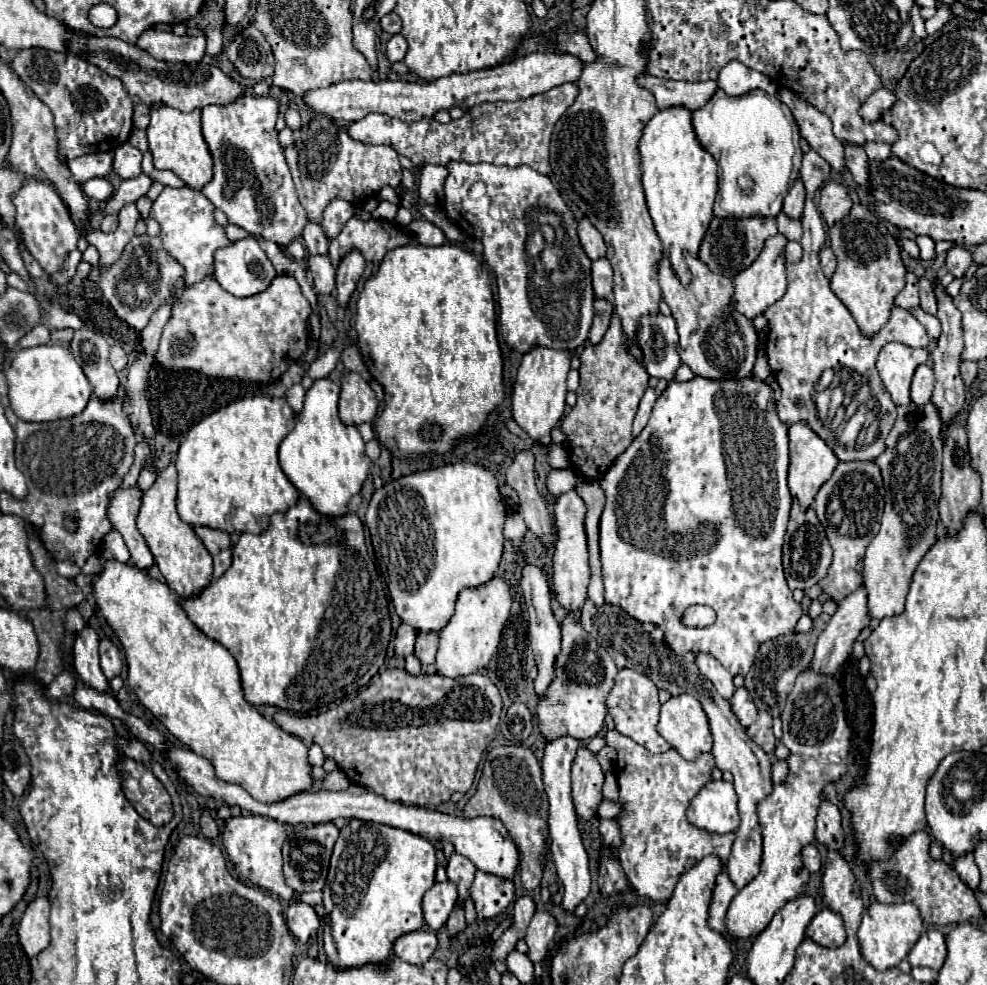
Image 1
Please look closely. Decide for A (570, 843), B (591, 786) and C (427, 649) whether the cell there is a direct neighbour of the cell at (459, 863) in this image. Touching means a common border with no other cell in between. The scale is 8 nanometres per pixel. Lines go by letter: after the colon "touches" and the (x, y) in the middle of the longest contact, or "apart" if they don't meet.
A: apart
B: apart
C: apart

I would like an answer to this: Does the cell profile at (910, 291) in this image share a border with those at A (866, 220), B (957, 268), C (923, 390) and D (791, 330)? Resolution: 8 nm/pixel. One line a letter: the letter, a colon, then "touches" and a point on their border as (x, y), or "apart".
A: touches (901, 289)
B: apart
C: apart
D: touches (901, 307)

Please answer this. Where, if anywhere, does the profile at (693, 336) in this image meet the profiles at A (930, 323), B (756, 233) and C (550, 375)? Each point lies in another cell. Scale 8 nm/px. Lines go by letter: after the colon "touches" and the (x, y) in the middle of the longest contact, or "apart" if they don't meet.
A: apart
B: touches (713, 271)
C: apart

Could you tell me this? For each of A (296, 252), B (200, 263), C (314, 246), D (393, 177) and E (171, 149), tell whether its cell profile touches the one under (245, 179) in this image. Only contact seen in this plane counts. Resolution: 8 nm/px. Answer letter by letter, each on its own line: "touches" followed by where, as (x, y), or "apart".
A: touches (291, 241)
B: touches (208, 199)
C: touches (303, 227)
D: touches (294, 185)
E: touches (208, 150)

